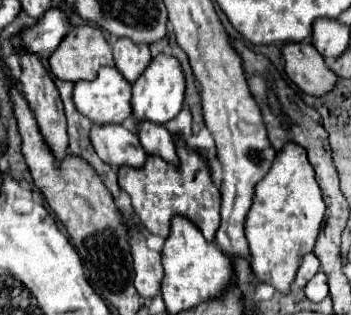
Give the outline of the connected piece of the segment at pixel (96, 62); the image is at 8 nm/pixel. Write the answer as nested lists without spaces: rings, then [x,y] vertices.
[[[83,24],[63,38],[49,58],[49,66],[59,80],[93,80],[101,66],[113,66],[111,46],[103,38],[101,28]]]

